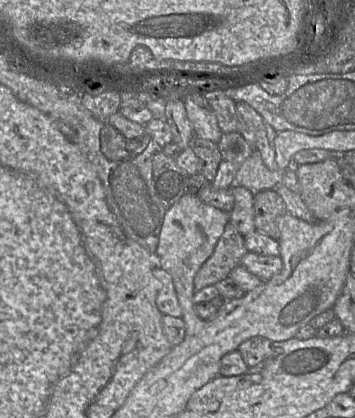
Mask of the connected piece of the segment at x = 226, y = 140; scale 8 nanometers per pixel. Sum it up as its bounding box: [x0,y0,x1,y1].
[211,131,254,190]

